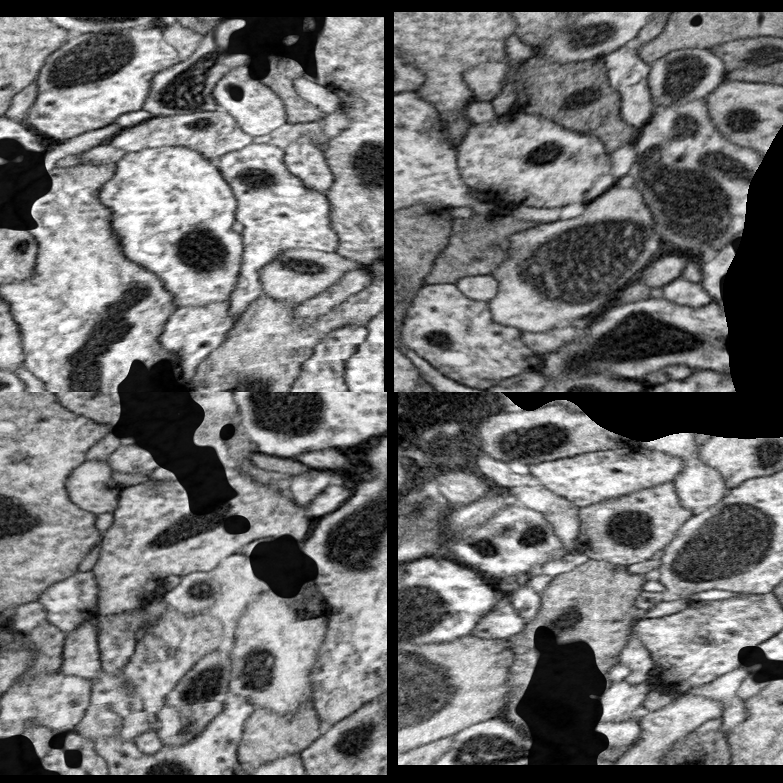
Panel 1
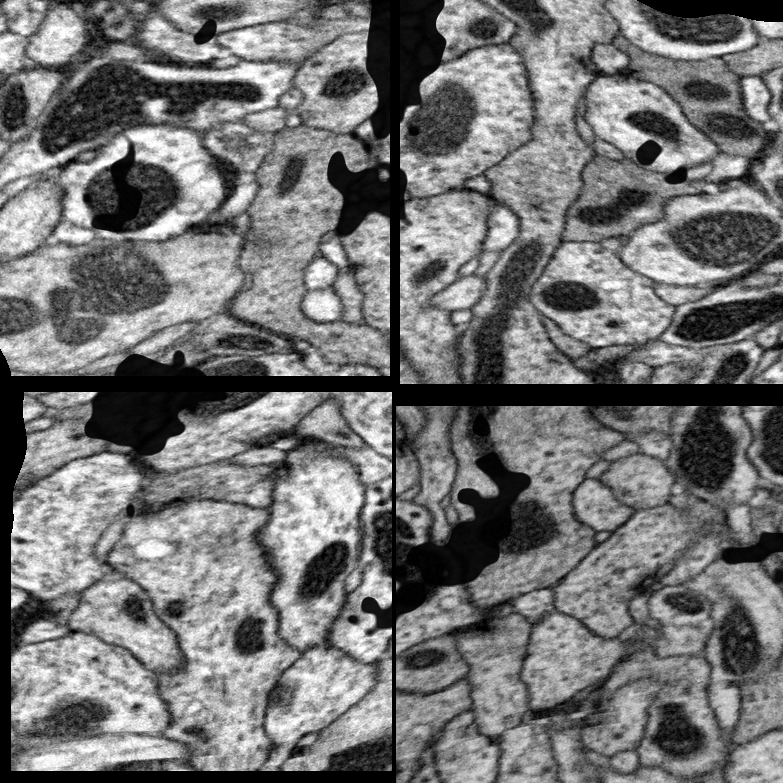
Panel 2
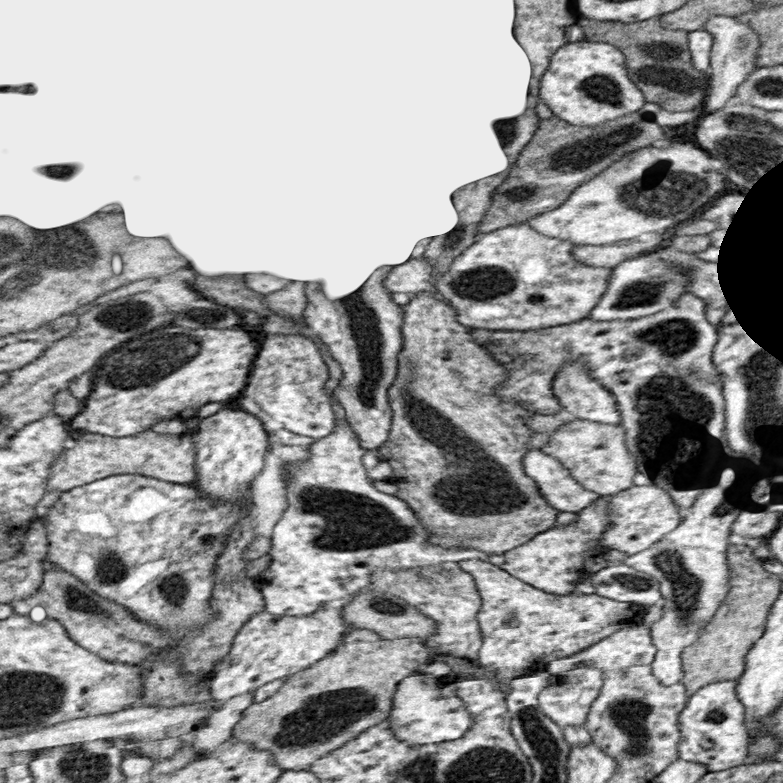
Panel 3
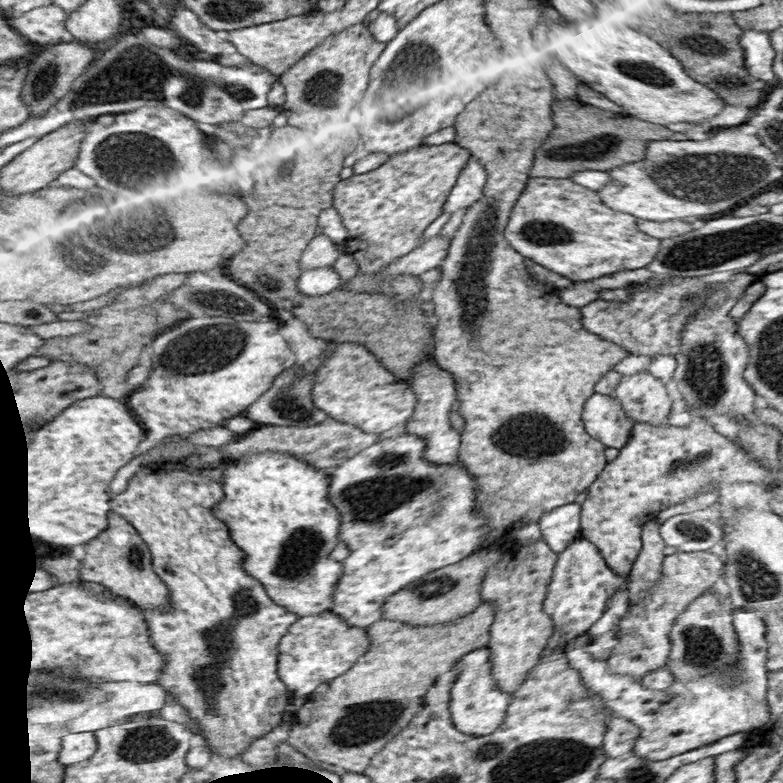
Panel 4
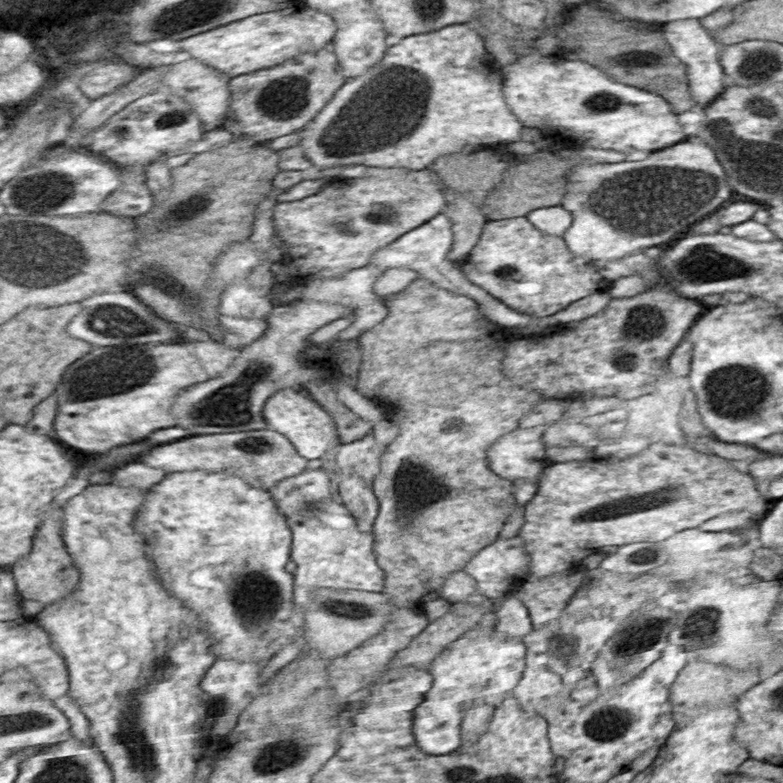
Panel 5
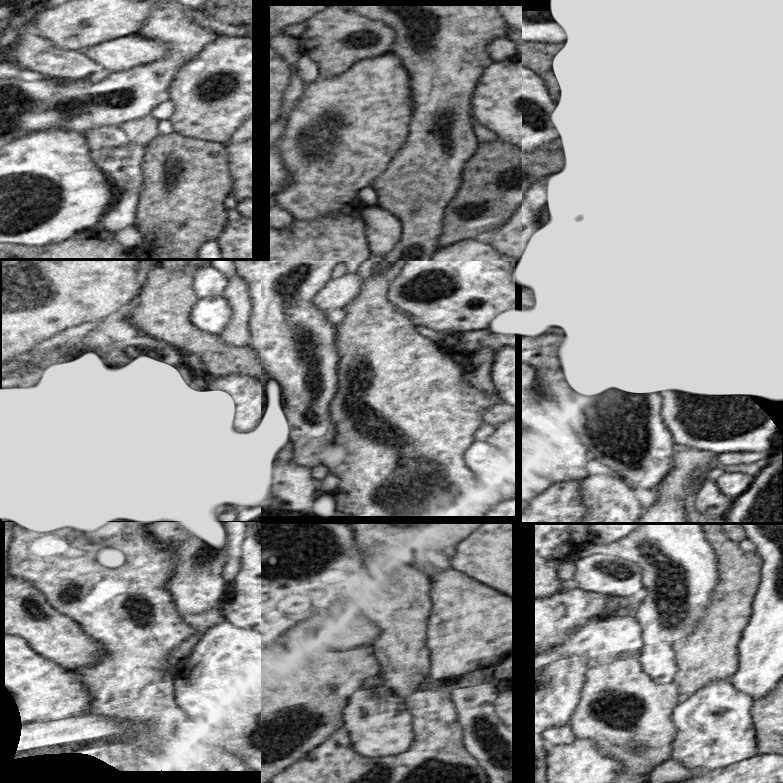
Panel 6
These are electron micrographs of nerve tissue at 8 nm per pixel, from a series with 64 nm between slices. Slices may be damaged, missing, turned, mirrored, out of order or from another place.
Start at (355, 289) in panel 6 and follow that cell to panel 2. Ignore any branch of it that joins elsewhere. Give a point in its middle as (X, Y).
(463, 294)

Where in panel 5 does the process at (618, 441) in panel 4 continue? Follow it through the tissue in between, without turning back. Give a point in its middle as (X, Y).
(517, 455)

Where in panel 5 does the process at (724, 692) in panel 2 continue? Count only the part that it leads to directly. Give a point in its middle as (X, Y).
(595, 741)

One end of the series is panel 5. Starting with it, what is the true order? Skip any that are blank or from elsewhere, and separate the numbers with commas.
5, 1, 4, 2, 6, 3

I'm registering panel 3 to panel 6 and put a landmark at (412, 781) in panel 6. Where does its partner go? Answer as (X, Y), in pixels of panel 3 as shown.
(462, 767)

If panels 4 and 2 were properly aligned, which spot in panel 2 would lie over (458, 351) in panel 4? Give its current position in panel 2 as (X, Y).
(461, 435)

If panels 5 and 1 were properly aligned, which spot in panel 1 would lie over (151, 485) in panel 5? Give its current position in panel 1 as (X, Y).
(110, 165)

